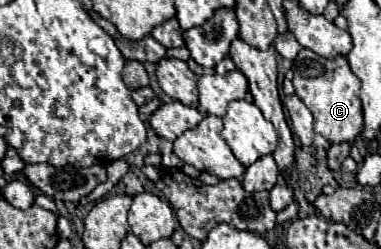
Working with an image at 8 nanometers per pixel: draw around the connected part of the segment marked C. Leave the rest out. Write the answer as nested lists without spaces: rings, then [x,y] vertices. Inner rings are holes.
[[[303,49],[293,61],[295,95],[307,105],[315,117],[315,133],[323,135],[329,143],[353,143],[363,129],[363,109],[359,99],[361,81],[351,71],[345,57],[325,59],[309,49]]]

